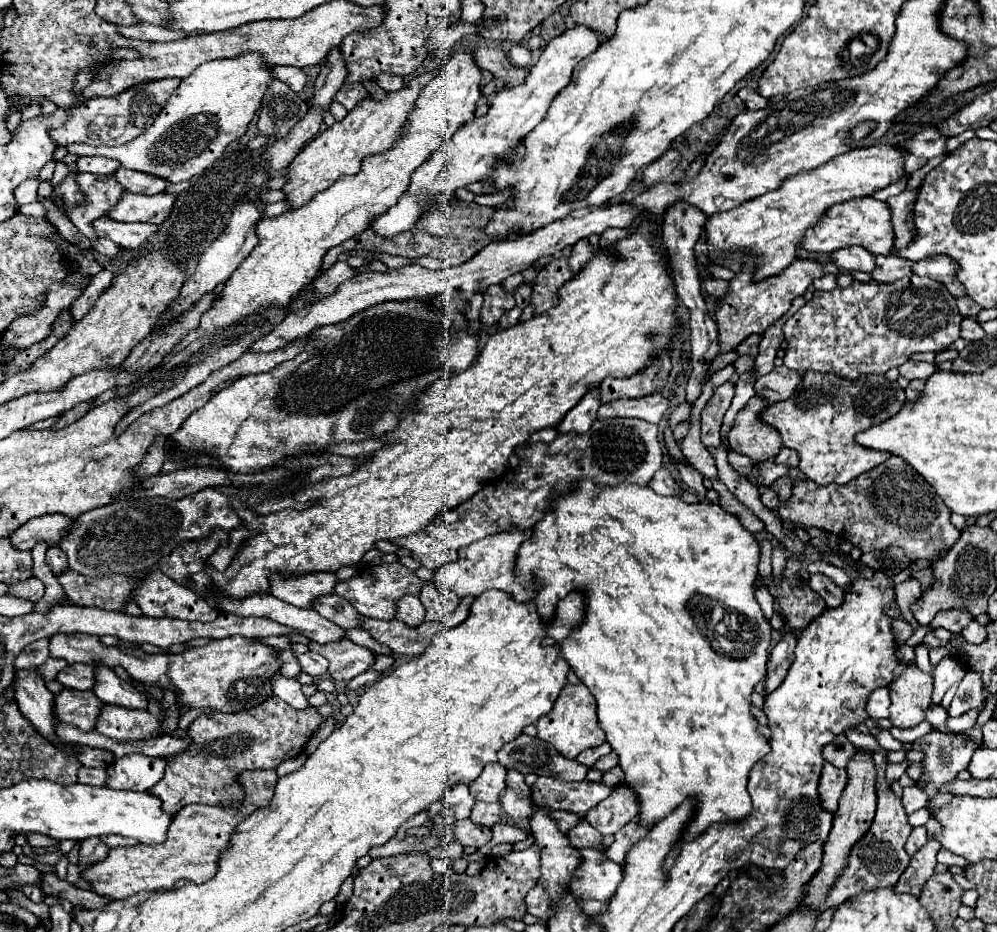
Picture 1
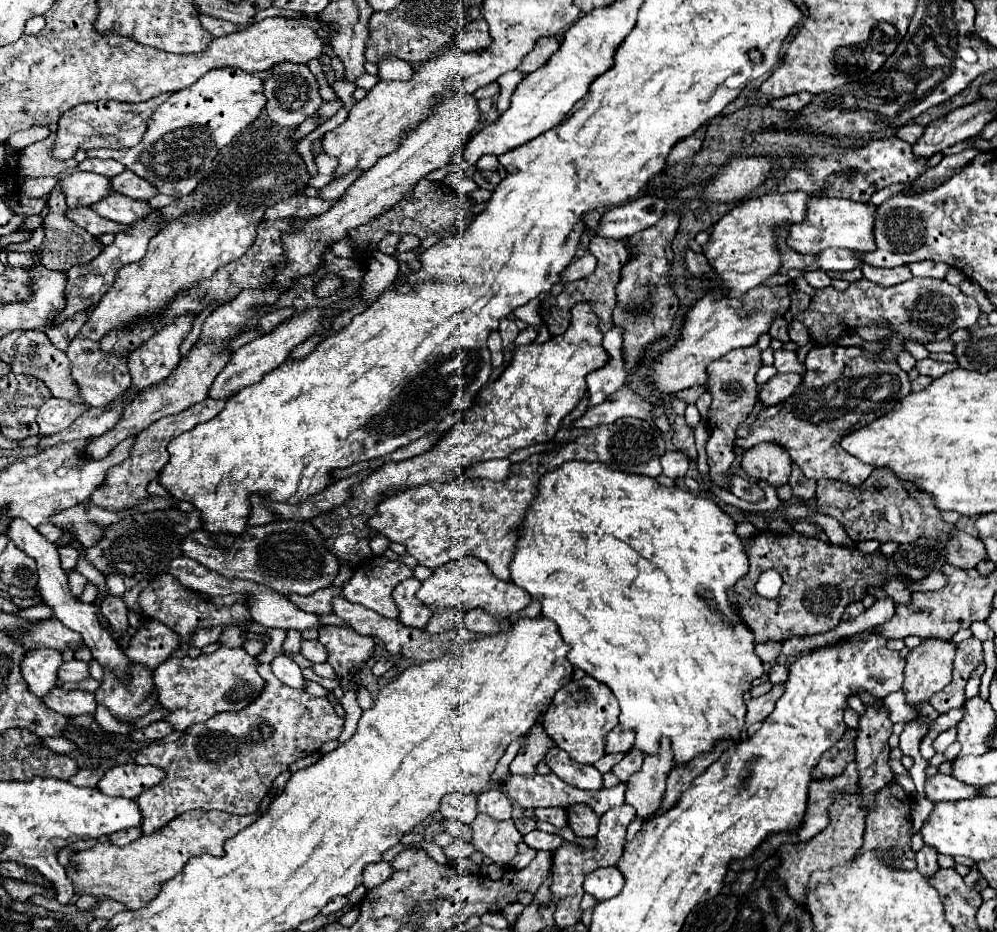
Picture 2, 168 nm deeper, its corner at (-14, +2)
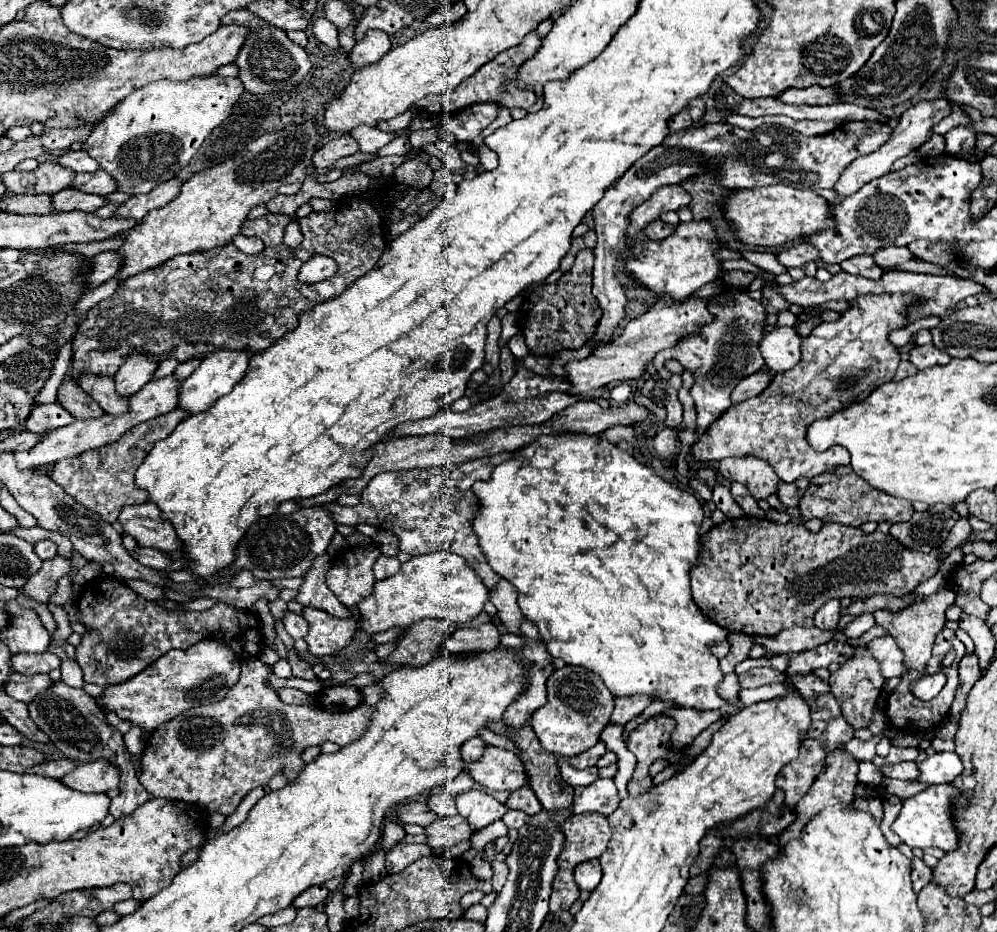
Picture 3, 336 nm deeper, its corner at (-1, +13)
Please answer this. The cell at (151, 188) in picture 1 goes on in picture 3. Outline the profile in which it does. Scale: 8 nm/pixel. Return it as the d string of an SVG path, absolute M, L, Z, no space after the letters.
M98 170L92 174L76 174L72 188L86 192L86 194L106 196L110 192L116 192L116 182L104 170Z

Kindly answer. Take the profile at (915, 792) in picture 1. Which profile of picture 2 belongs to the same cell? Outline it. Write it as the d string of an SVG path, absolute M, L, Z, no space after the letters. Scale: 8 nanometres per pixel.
M937 773L933 779L927 779L925 795L933 803L959 801L959 799L979 797L981 795L981 787L969 787L967 783L959 783L959 779L955 779L953 775Z

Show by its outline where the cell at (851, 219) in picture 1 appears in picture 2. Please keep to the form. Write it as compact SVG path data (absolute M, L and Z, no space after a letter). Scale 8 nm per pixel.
M821 197L809 203L809 211L803 223L791 225L789 229L789 245L799 253L819 253L827 247L845 247L859 253L875 251L875 235L871 235L871 227L875 225L877 205L871 203L851 203L851 199L839 197Z

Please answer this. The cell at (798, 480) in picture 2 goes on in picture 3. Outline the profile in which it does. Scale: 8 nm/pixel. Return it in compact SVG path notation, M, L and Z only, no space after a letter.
M800 478L800 480L792 482L792 484L780 482L780 486L778 486L778 498L782 500L782 504L784 504L786 508L794 508L794 506L800 502L802 494L806 492L808 484L810 484L810 482L808 482L806 478Z

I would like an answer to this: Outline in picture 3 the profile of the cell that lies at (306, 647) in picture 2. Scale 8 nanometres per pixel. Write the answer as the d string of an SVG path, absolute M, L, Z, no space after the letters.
M290 610L284 614L282 622L284 622L286 632L288 632L294 640L296 640L296 638L304 638L306 632L308 632L308 624L306 624L306 620L304 620L300 614L294 614L294 612L290 612Z

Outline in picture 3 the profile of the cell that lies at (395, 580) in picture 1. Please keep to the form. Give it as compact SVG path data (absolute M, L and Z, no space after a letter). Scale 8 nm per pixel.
M354 546L344 550L328 570L326 584L346 608L354 608L372 594L376 582L372 566L378 556L378 546Z

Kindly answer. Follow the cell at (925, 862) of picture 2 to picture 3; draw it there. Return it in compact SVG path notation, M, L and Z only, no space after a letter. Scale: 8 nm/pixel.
M920 858L912 860L912 882L914 882L914 892L920 892L932 876L932 868L928 868Z

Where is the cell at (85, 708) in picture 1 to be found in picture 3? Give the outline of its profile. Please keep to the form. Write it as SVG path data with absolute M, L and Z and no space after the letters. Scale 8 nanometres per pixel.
M12 674L4 688L6 688L6 694L12 696L14 700L30 702L30 700L34 700L36 694L48 690L50 686L52 686L52 680L48 674L34 674L34 676Z

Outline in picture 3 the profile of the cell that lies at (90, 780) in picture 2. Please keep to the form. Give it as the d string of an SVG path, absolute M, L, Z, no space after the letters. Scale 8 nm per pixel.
M50 760L50 762L42 762L36 764L34 768L30 768L30 774L40 774L40 776L48 776L48 778L62 778L64 774L68 774L76 764L72 760Z

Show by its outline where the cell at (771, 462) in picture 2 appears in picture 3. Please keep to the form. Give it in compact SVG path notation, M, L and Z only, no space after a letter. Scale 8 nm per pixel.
M754 456L720 460L718 474L730 482L744 484L754 500L766 500L778 490L780 482L780 478L774 474L774 468Z

